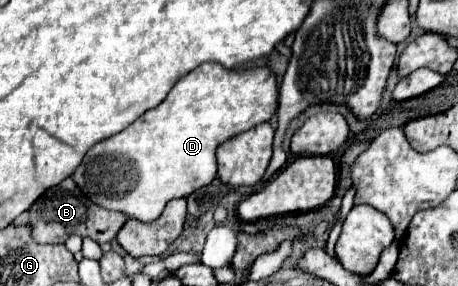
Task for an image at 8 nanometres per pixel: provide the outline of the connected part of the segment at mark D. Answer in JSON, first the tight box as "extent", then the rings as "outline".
{"extent":[73,64,277,222],"outline":[[[201,64],[181,76],[159,106],[147,110],[119,134],[97,142],[73,172],[73,180],[97,206],[123,212],[141,222],[153,222],[161,216],[169,200],[189,196],[193,190],[207,186],[215,178],[217,146],[261,122],[267,122],[277,110],[277,96],[277,80],[267,68],[225,70],[219,64]]]}

